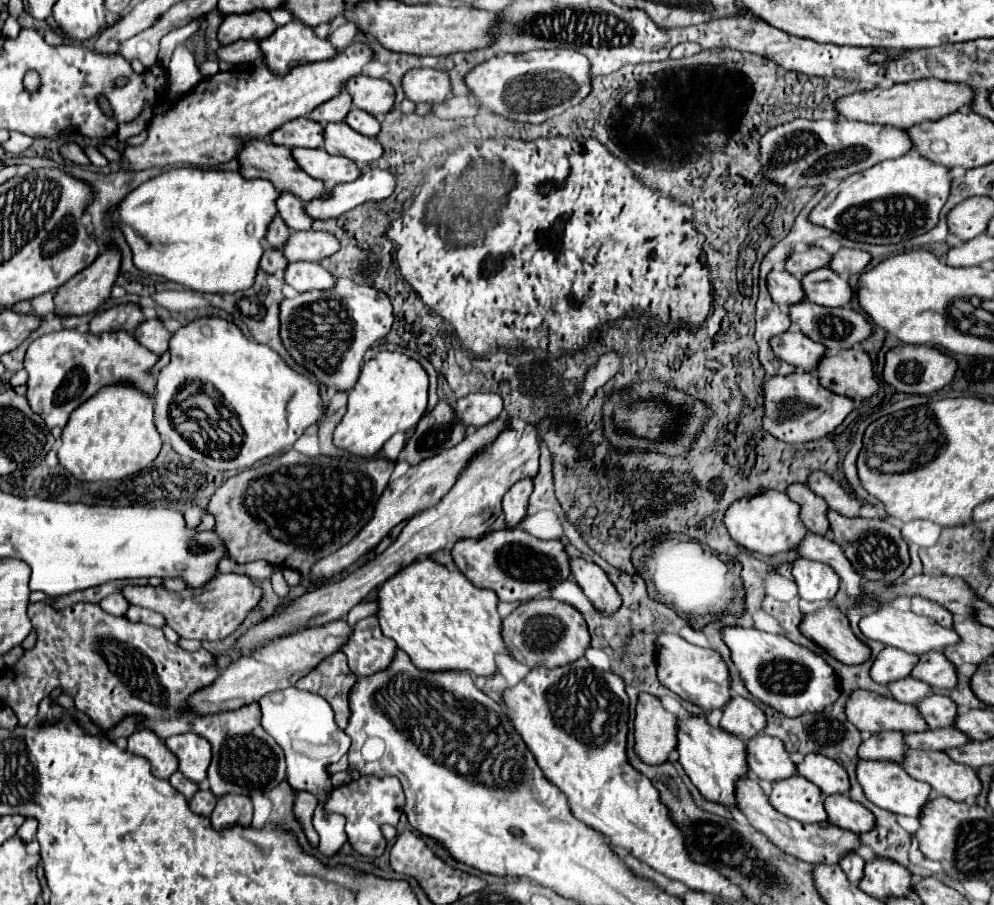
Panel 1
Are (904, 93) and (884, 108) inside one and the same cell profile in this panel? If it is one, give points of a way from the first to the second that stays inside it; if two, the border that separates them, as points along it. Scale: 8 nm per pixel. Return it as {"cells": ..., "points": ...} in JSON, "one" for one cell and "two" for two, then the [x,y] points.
{"cells":"one","points":[[890,104]]}

